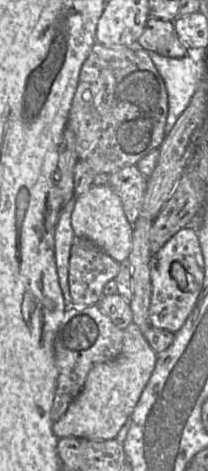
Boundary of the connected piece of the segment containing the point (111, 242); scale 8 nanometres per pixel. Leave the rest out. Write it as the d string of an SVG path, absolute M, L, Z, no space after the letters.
M109 184L102 186L93 185L85 194L77 197L71 215L71 224L75 236L91 240L118 263L128 260L133 244L133 225L126 218L120 197Z

